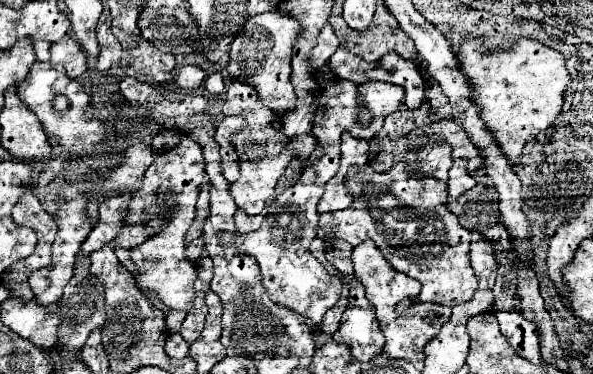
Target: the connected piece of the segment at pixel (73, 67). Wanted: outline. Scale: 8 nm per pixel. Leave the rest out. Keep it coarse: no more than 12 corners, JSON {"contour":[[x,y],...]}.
{"contour":[[71,35],[53,43],[51,63],[71,79],[87,71],[87,57]]}

